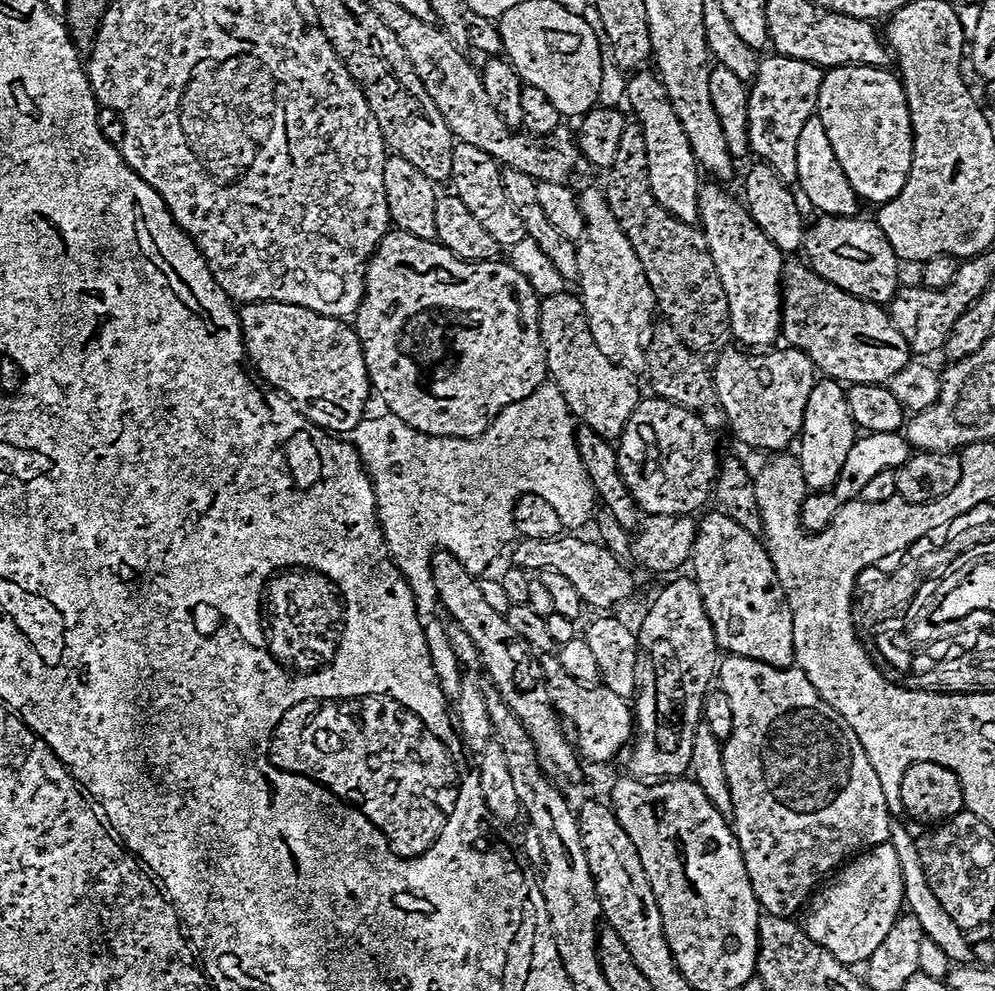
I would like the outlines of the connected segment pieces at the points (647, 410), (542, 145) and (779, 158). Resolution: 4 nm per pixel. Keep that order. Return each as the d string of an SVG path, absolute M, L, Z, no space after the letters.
M641 399L624 431L618 437L616 457L620 463L620 472L623 473L629 490L632 491L632 497L640 505L641 513L649 516L658 514L686 516L695 513L695 508L702 507L714 492L718 477L716 440L712 437L711 430L696 417L699 415L693 409L671 404L668 400L651 399Z
M395 2L389 8L379 9L382 22L394 30L398 42L402 42L402 50L412 63L412 69L422 78L426 86L426 94L434 101L434 106L446 118L446 126L450 126L453 137L461 144L478 146L478 150L486 150L501 166L511 166L530 174L539 182L545 180L551 184L568 184L572 171L582 164L582 153L575 135L567 132L564 126L555 128L547 136L533 138L527 131L514 131L503 121L501 114L490 100L490 94L481 80L477 65L472 65L463 56L461 45L455 44L447 32L436 24L427 24L414 14L406 14L402 6Z
M769 54L761 59L756 68L756 78L751 81L748 93L748 141L751 151L757 152L759 159L768 164L786 182L796 177L796 155L798 154L798 136L817 115L820 102L820 87L824 81L822 68L798 58Z

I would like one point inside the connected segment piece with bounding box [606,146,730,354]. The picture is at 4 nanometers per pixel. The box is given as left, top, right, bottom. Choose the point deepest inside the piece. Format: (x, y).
(675, 256)

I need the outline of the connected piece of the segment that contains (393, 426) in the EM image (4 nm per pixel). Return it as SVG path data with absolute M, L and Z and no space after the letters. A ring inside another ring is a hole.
M554 382L540 384L534 394L503 408L481 436L431 436L414 430L414 426L402 422L402 418L383 415L365 415L350 436L372 477L372 488L376 491L376 517L384 531L388 553L410 586L416 613L421 618L431 617L435 613L432 611L438 608L432 577L433 552L443 550L454 554L466 570L484 574L480 572L486 571L499 558L500 551L513 543L516 527L512 511L516 499L524 492L546 498L546 502L558 510L565 529L580 530L576 528L593 519L594 493L576 445L577 425L562 390Z

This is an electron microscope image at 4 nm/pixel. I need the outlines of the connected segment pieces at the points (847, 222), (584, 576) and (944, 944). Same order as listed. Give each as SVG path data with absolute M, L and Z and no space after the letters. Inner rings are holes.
M821 215L810 233L805 235L804 254L807 254L810 261L809 267L813 272L818 273L822 278L826 278L832 285L838 286L847 293L854 294L861 300L870 300L874 304L881 306L891 303L900 289L899 272L901 261L894 254L893 247L890 246L884 231L881 230L875 221L868 221L862 216L826 216Z
M561 534L554 538L523 538L511 549L511 563L523 568L525 573L538 574L542 570L558 570L558 574L566 574L570 582L578 590L585 605L592 604L596 610L612 610L615 604L628 600L635 590L636 584L628 573L625 561L614 555L610 549L599 542L591 544L588 540L579 540L576 534Z
M896 822L896 823L893 823L893 826L892 826L892 830L890 833L890 843L894 846L894 854L898 854L898 868L902 870L902 886L904 887L904 903L910 915L912 915L914 918L918 918L918 926L922 926L922 930L924 931L926 940L938 946L938 949L942 950L943 954L953 965L973 963L974 952L973 952L973 949L970 947L970 942L968 946L968 938L970 938L969 933L967 931L960 929L958 924L955 923L952 918L950 918L950 915L946 914L945 907L942 906L942 903L938 902L937 895L935 895L933 891L930 890L930 885L926 880L926 871L923 870L922 858L919 857L919 846L917 844L917 837L915 835L911 836L911 834L908 833L907 830L904 829L902 825L900 825L900 822Z

